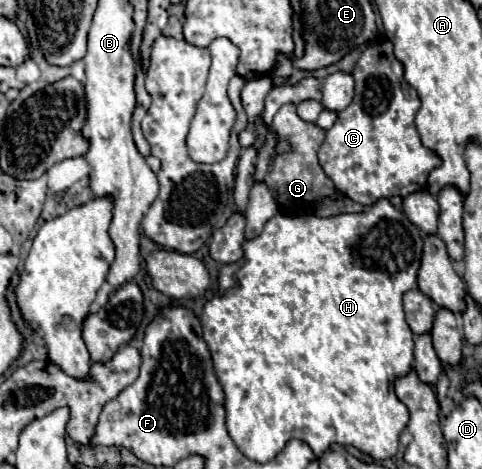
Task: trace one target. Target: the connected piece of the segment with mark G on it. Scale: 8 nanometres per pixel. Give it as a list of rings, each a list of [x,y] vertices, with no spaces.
[[[284,105],[274,117],[272,129],[276,131],[278,137],[282,137],[286,143],[290,143],[290,151],[282,153],[274,159],[272,171],[266,175],[264,183],[272,191],[280,213],[286,215],[296,215],[296,213],[314,213],[320,217],[330,217],[338,213],[360,213],[366,211],[364,205],[354,203],[348,199],[344,193],[340,193],[334,183],[326,177],[326,173],[318,165],[318,149],[326,137],[326,131],[320,129],[316,123],[308,123],[298,117],[294,105]]]

